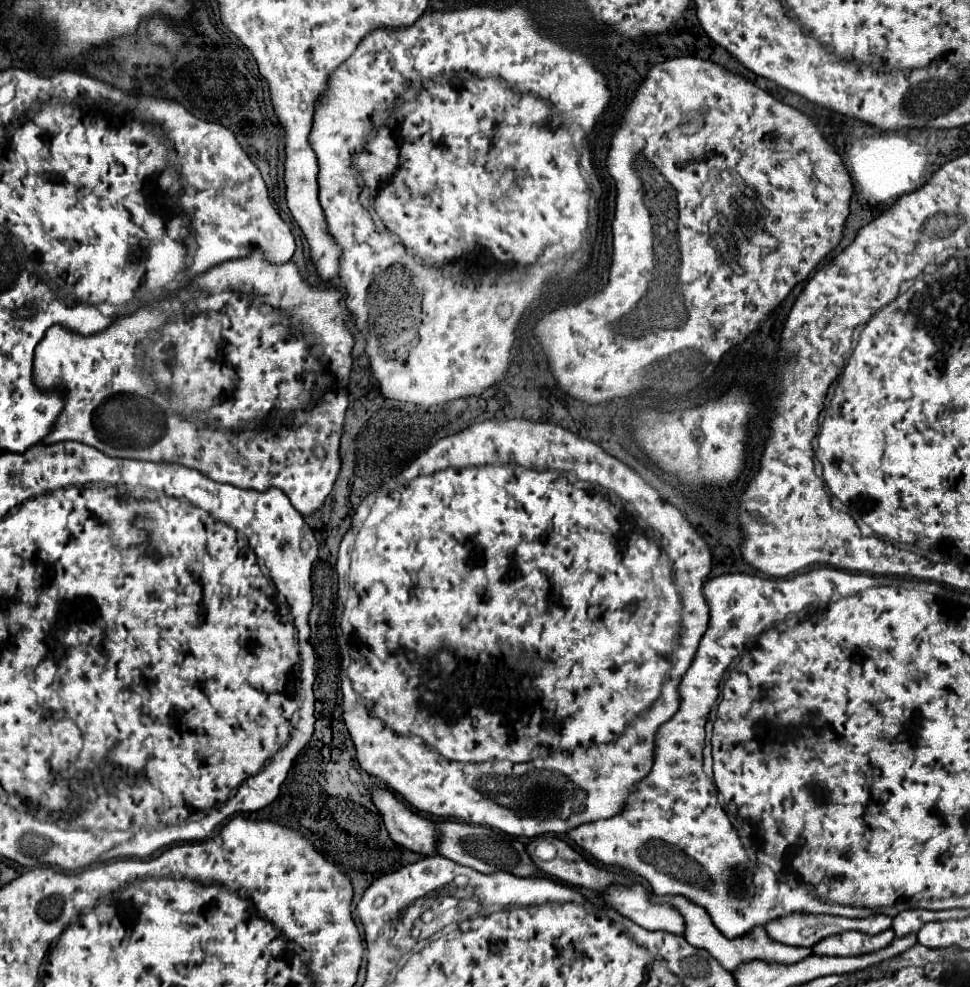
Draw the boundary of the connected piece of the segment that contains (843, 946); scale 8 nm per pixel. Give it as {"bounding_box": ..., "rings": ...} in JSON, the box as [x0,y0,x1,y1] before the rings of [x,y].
{"bounding_box":[812,929,896,957],"rings":[[[892,929],[878,933],[878,935],[862,935],[856,931],[846,931],[842,935],[832,935],[820,943],[816,943],[816,947],[812,947],[812,953],[820,955],[820,957],[824,957],[824,955],[856,957],[856,955],[866,955],[866,953],[888,947],[888,943],[892,943],[892,937],[896,937]]]}

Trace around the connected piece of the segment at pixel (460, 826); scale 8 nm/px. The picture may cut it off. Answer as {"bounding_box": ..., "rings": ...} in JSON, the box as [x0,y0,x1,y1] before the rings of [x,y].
{"bounding_box":[438,821,540,877],"rings":[[[444,821],[438,823],[442,837],[438,843],[438,853],[442,857],[448,857],[460,865],[466,865],[478,873],[496,873],[496,871],[506,871],[516,877],[532,877],[538,875],[540,869],[532,863],[532,857],[526,851],[524,839],[510,837],[502,831],[494,831],[490,827],[478,827],[478,825],[466,825],[466,823],[456,823],[456,821]]]}

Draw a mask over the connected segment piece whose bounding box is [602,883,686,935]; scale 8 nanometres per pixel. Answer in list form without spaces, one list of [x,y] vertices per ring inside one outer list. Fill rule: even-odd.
[[[640,883],[632,887],[612,887],[602,893],[602,899],[644,929],[662,929],[672,935],[684,935],[686,923],[676,907],[652,903],[650,891]]]

